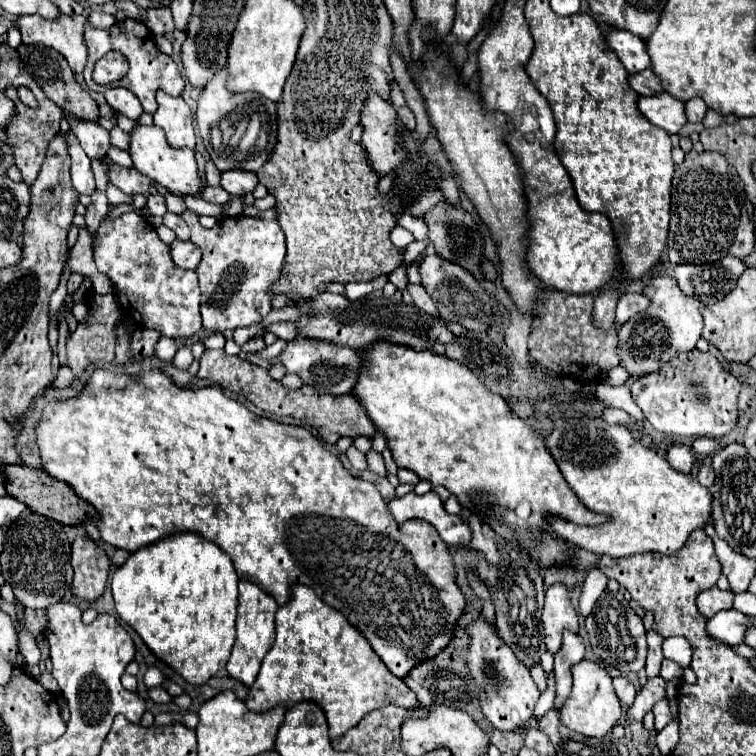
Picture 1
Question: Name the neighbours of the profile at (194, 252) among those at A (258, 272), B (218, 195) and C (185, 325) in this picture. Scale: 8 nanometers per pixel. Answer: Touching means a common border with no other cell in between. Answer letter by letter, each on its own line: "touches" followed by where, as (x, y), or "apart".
A: touches (199, 249)
B: apart
C: touches (174, 263)

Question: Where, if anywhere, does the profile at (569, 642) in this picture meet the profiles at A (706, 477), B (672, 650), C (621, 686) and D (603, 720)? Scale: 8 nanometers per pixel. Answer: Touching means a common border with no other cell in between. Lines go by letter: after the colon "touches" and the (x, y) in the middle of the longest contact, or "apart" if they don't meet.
A: apart
B: apart
C: apart
D: touches (572, 683)

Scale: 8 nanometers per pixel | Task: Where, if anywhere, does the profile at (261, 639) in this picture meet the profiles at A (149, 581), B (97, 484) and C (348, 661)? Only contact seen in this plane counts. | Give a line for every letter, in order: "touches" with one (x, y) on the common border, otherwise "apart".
A: touches (235, 624)
B: touches (261, 589)
C: touches (268, 649)

